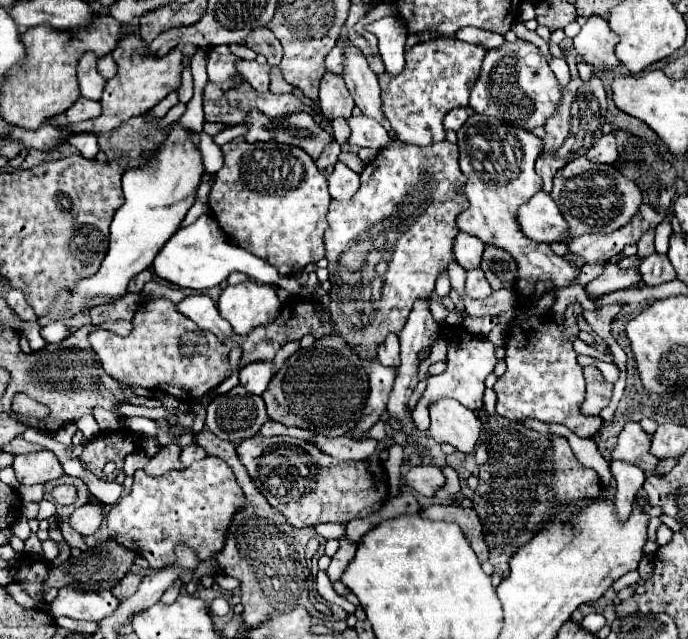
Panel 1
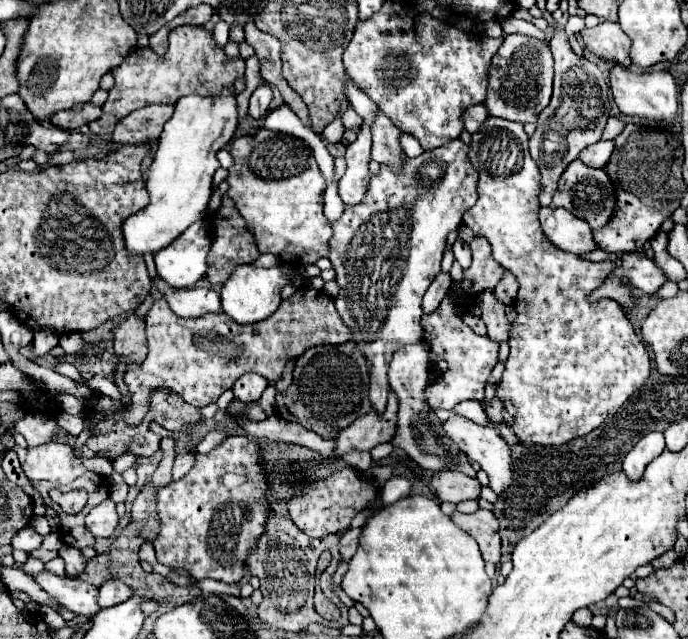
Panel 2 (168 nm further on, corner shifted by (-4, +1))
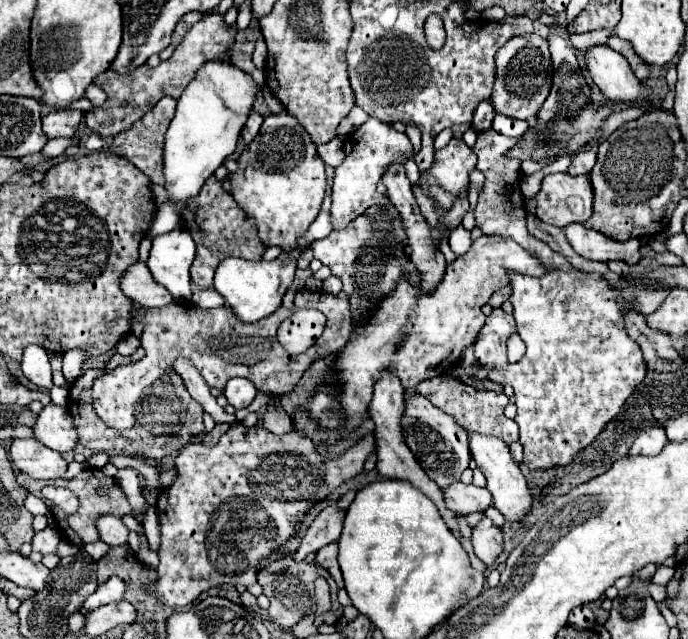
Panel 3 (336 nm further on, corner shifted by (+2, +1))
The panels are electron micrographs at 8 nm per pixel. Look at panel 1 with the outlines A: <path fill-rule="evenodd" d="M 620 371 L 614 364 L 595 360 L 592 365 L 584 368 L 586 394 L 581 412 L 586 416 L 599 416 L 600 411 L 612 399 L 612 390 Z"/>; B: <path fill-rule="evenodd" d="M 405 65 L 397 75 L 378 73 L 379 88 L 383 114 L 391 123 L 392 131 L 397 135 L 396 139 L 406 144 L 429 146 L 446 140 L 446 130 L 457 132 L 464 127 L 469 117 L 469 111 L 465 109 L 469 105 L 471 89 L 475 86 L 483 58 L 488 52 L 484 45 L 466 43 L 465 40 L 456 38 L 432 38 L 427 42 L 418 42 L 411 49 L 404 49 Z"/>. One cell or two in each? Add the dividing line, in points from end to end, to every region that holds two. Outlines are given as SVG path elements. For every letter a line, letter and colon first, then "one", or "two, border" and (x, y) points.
A: two, border (593, 363), (602, 376), (613, 384)
B: two, border (464, 108), (455, 107), (443, 118), (445, 130)

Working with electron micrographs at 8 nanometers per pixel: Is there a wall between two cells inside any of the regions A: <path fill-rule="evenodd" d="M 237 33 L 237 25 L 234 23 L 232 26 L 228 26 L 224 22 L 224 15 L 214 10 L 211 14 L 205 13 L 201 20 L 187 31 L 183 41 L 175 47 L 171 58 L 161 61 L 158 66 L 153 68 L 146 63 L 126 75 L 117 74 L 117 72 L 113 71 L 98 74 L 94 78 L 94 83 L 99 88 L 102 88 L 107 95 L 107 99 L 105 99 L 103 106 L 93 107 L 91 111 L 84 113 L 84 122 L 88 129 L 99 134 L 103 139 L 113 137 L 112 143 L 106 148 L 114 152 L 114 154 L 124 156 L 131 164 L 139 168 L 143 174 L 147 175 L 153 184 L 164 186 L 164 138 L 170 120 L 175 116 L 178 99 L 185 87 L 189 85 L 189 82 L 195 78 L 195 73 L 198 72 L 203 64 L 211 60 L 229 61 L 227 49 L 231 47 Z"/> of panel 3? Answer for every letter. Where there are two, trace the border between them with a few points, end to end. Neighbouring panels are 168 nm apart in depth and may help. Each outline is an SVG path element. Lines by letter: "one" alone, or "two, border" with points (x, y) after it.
A: two, border (177, 99), (164, 96), (137, 121), (113, 137)

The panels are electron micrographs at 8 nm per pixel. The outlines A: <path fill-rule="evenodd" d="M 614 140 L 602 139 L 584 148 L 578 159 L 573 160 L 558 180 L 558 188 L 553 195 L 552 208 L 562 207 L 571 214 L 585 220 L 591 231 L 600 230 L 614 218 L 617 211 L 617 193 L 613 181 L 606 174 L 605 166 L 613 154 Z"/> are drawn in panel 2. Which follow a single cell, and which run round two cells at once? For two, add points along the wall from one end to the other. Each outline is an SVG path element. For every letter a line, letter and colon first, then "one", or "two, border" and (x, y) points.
A: two, border (578, 159), (591, 167), (604, 169)

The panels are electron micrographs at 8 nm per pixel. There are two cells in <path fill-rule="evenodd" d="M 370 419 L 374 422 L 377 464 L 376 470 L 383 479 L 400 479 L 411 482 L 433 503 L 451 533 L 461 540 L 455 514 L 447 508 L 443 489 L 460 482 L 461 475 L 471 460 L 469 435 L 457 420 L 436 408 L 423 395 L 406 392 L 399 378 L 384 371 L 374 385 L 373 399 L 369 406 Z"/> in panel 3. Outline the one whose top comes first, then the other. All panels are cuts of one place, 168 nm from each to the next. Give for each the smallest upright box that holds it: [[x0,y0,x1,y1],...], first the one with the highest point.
[[369,371,461,540],[402,393,471,489]]

